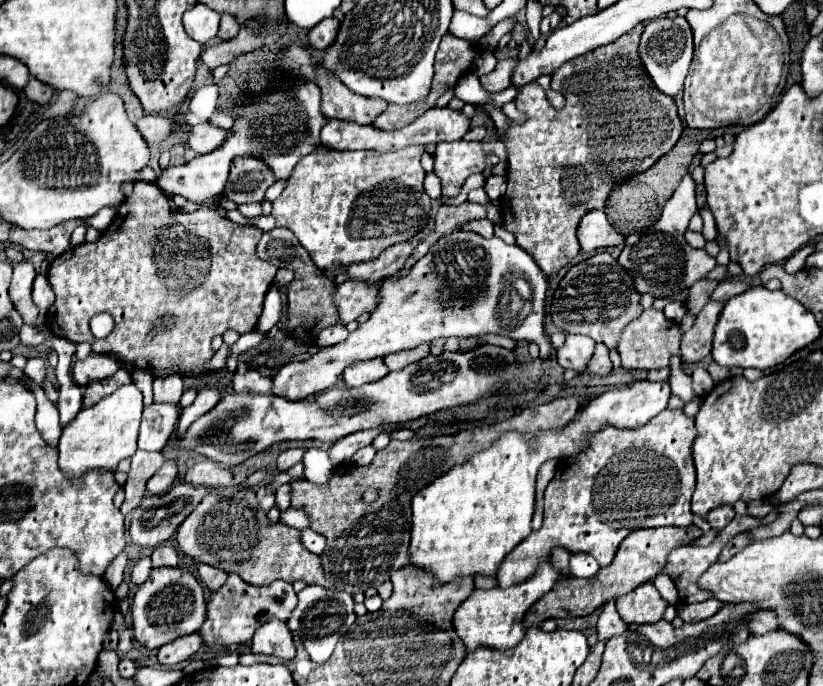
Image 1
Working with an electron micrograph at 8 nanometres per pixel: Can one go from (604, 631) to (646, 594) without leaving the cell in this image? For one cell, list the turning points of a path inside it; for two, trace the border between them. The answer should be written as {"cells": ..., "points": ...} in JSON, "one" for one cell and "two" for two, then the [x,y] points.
{"cells":"two","points":[[614,600],[618,612],[620,613],[620,616],[622,616],[624,622],[627,625]]}

